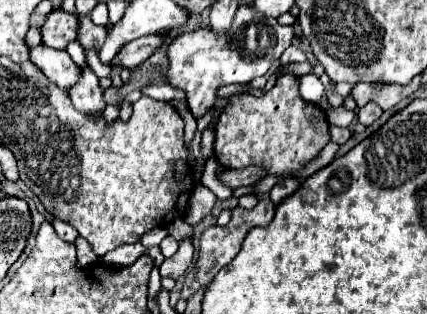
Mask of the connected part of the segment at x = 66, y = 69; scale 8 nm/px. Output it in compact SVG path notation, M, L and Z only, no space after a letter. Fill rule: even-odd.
M36 46L30 50L30 62L34 62L50 82L68 92L82 76L82 68L72 62L66 50L54 50Z

